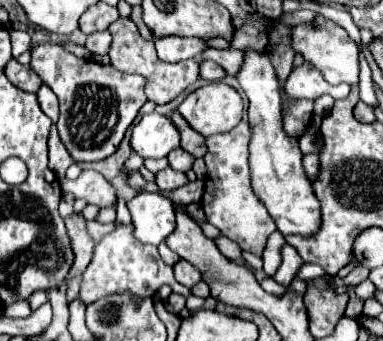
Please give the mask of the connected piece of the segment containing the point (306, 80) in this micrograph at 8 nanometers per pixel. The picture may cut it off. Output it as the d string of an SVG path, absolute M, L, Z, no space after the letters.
M304 62L300 66L294 66L288 80L286 80L286 94L292 98L310 98L316 100L322 94L332 94L334 100L345 99L350 93L351 87L346 83L330 86L322 80L322 72L318 68L312 68L312 64Z

